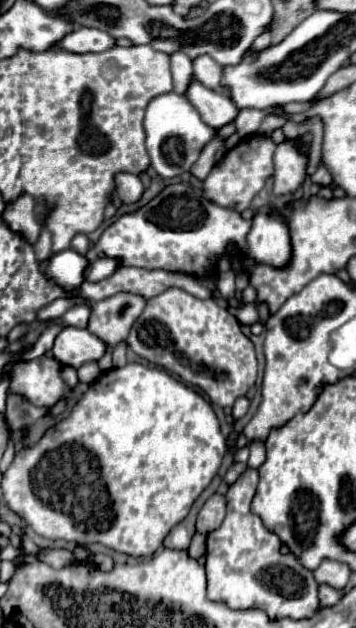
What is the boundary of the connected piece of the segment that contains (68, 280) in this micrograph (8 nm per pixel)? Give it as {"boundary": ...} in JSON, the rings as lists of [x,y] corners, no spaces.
{"boundary":[[[66,249],[52,257],[46,275],[54,277],[54,281],[58,281],[58,285],[62,285],[66,291],[72,291],[84,281],[82,273],[86,265],[88,265],[86,257],[82,257],[74,249]]]}

